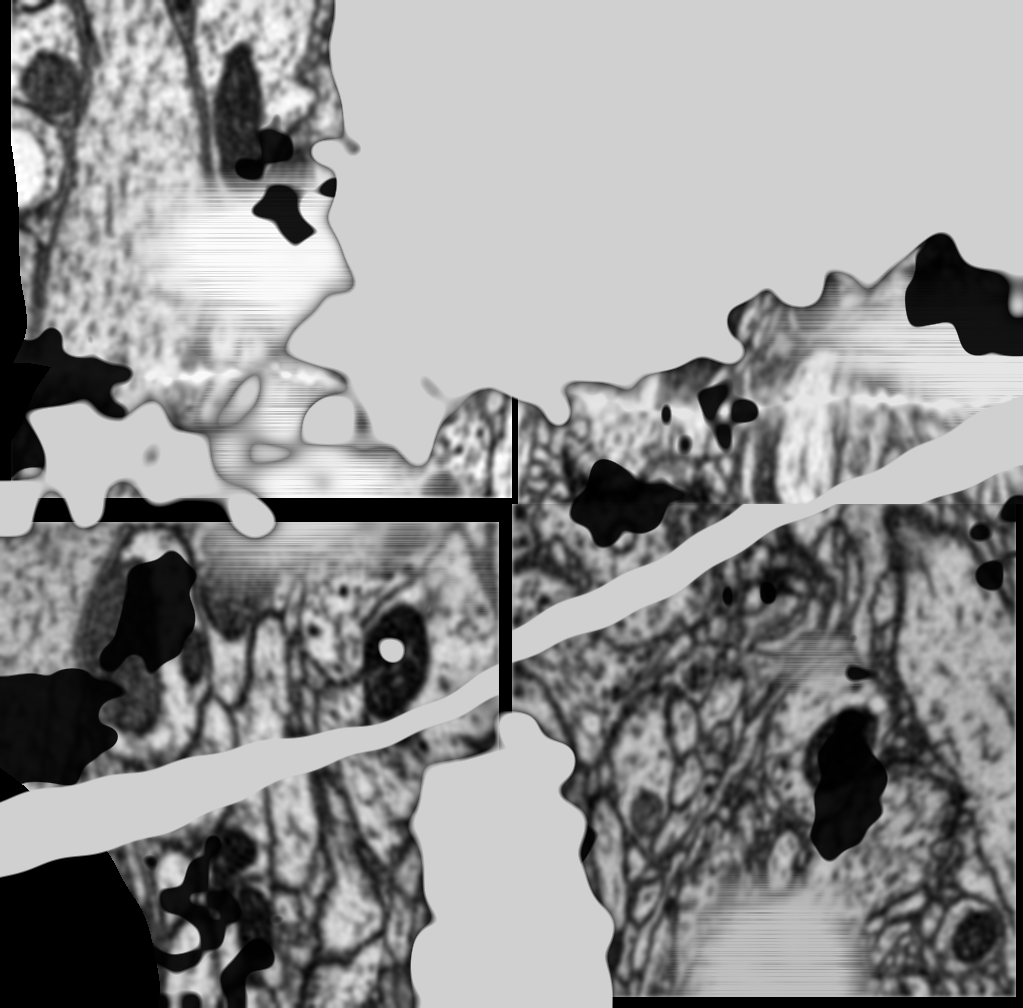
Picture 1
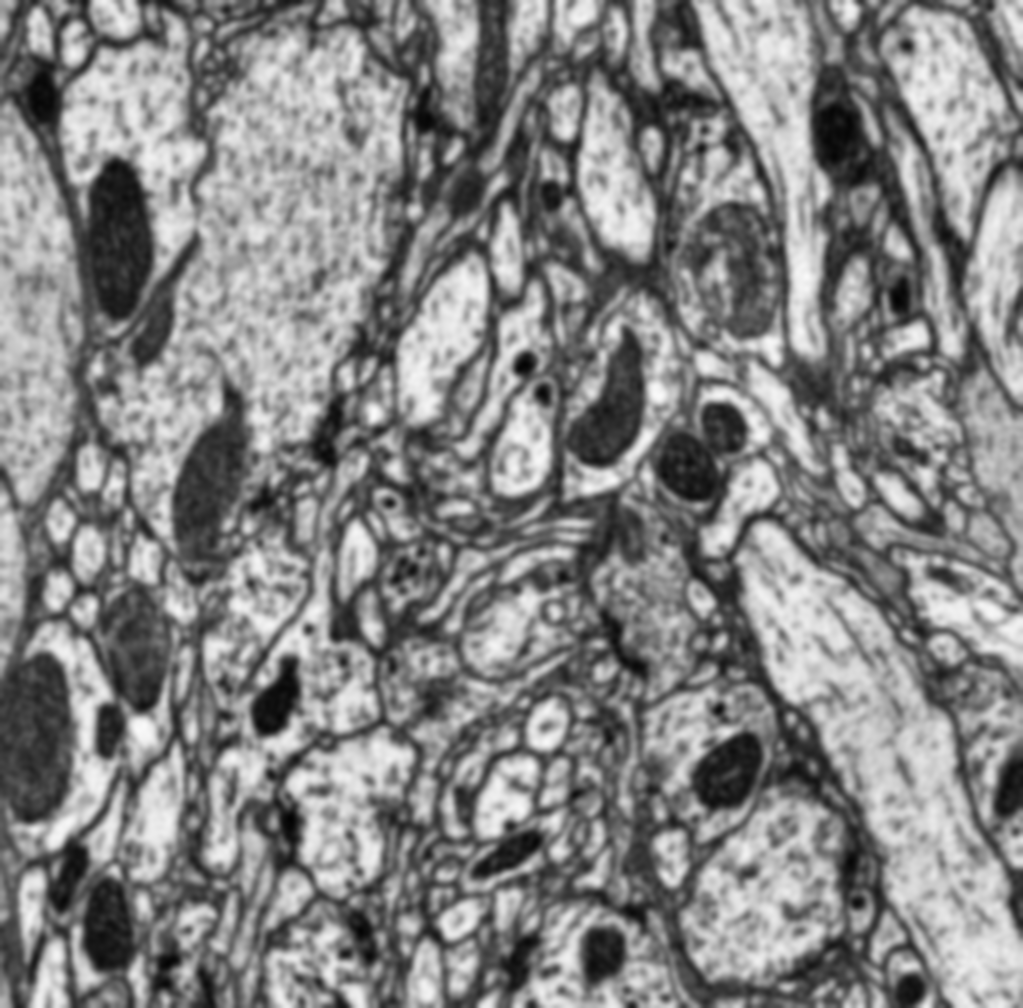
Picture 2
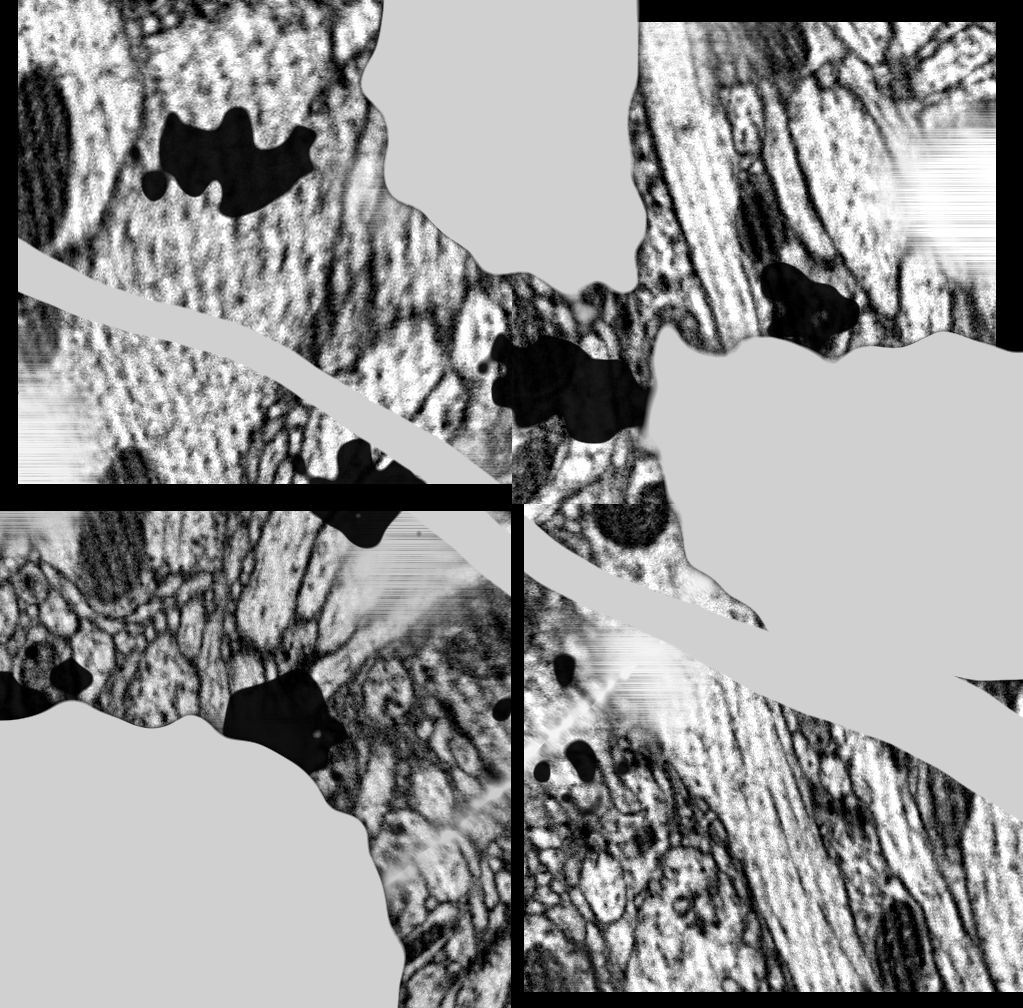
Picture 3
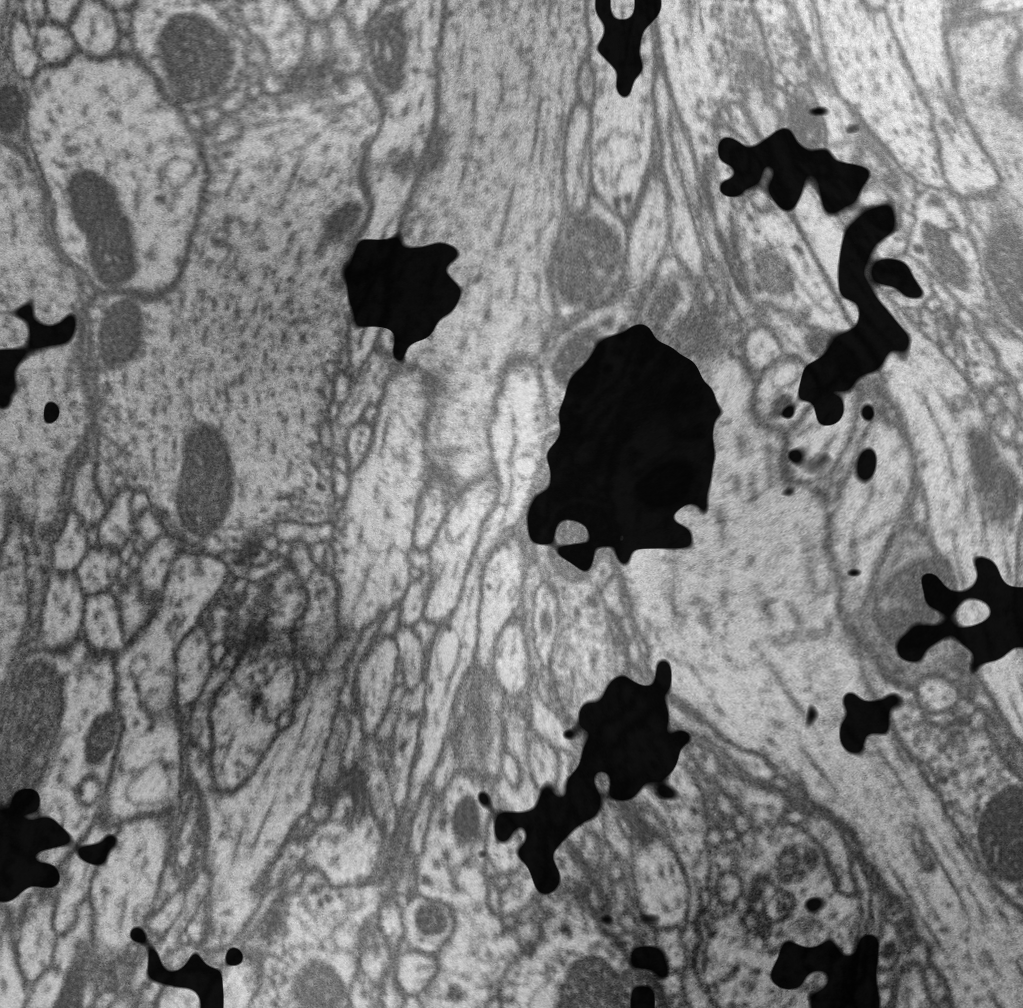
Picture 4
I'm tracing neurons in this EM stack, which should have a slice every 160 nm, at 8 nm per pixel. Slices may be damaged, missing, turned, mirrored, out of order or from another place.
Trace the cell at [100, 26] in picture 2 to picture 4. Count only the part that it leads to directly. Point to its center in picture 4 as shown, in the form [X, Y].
[93, 26]

